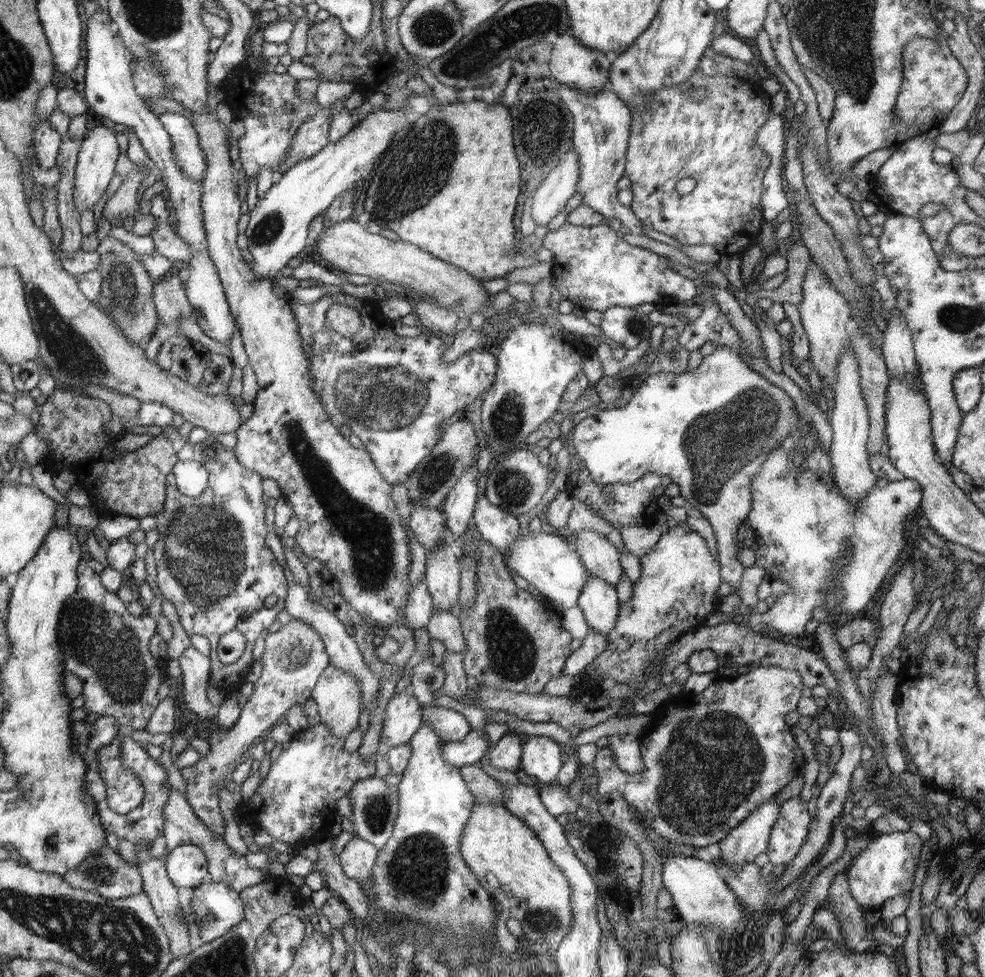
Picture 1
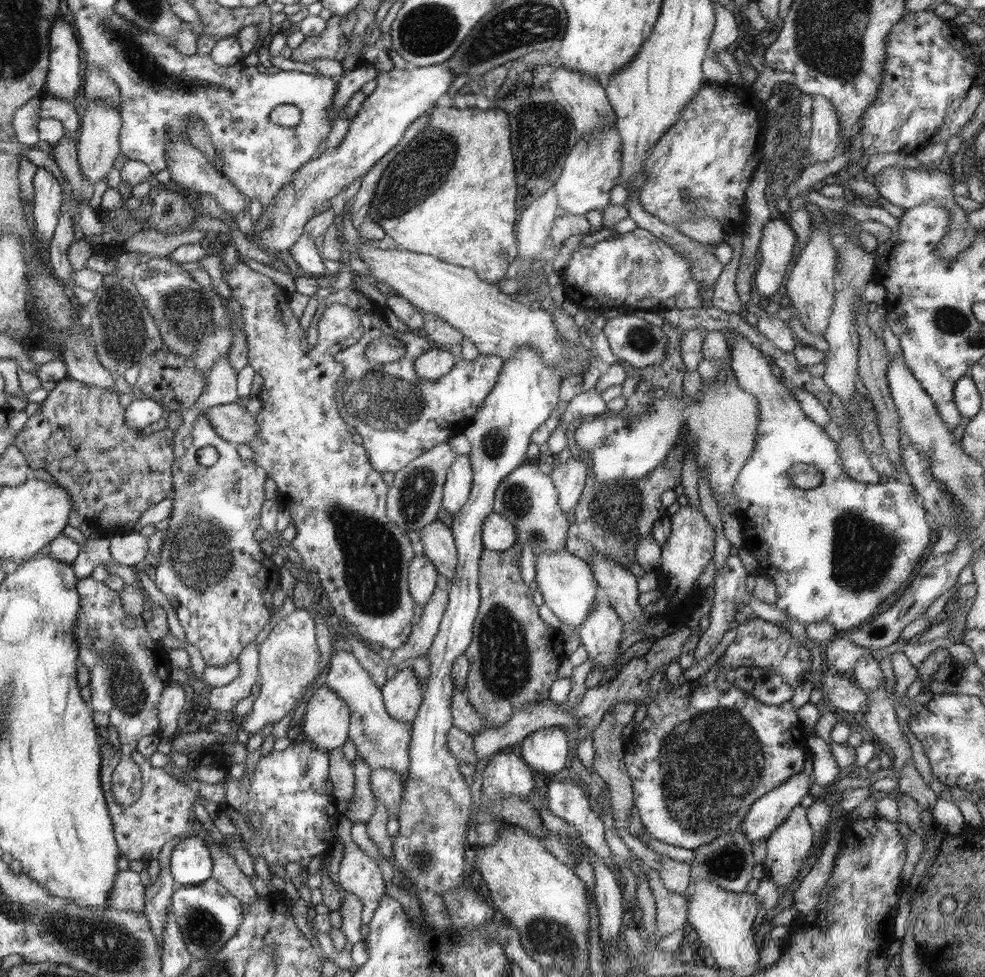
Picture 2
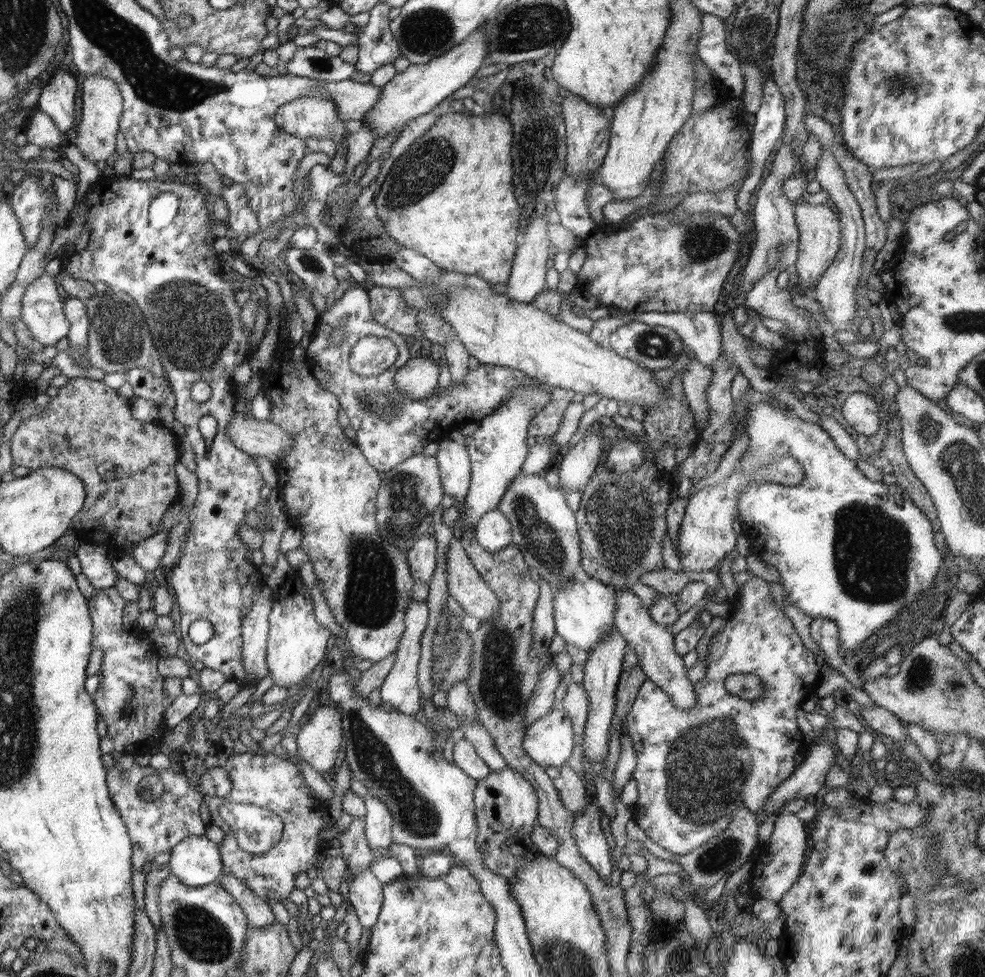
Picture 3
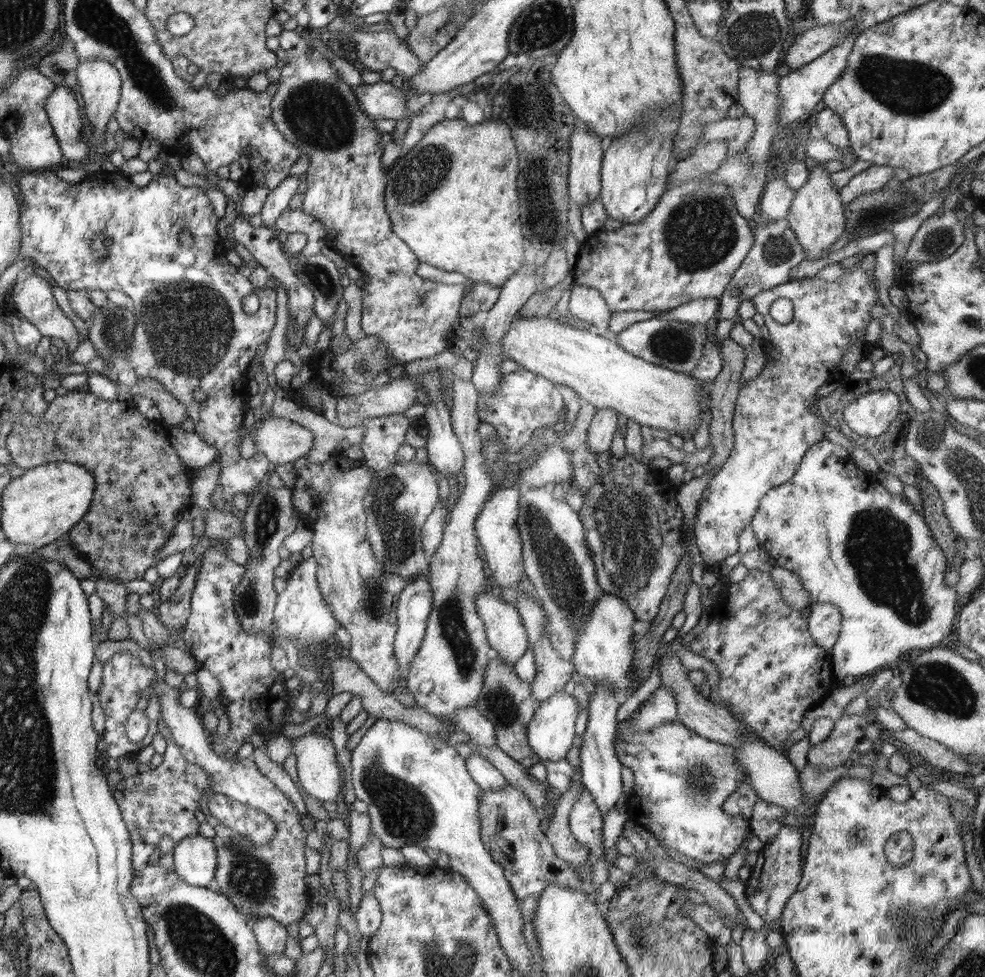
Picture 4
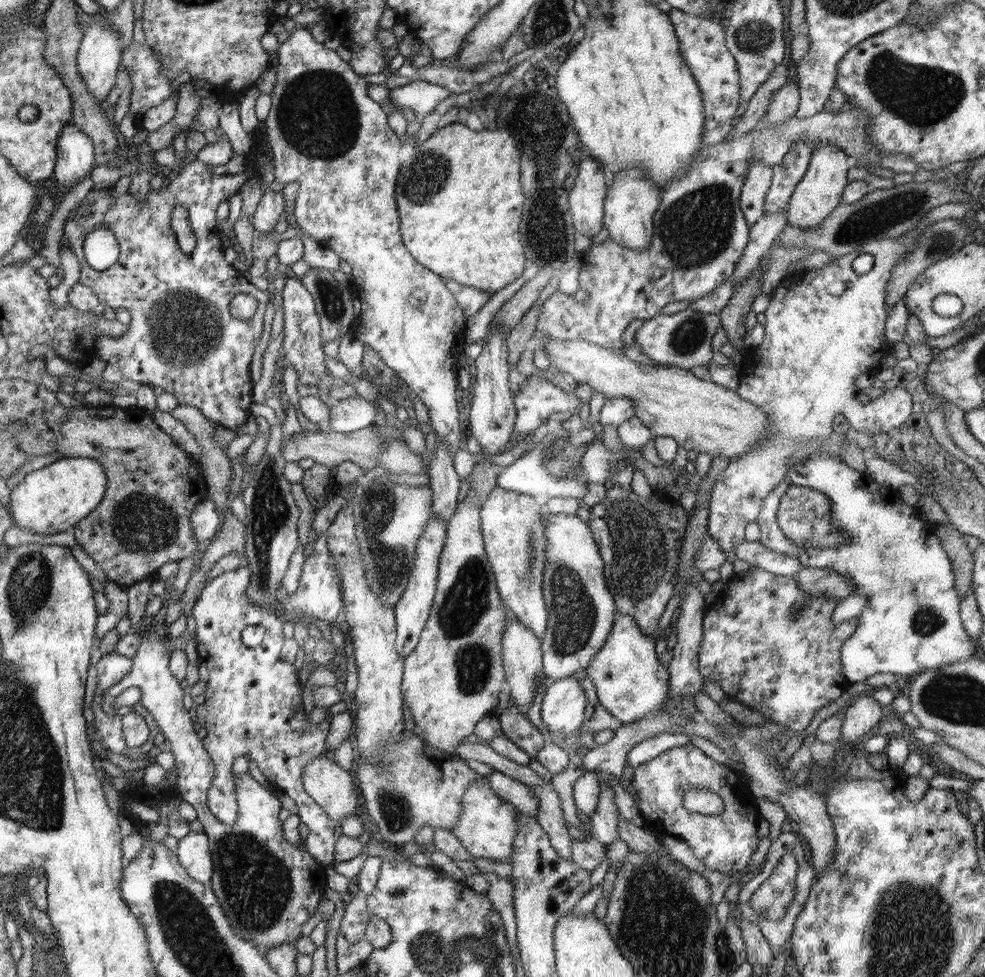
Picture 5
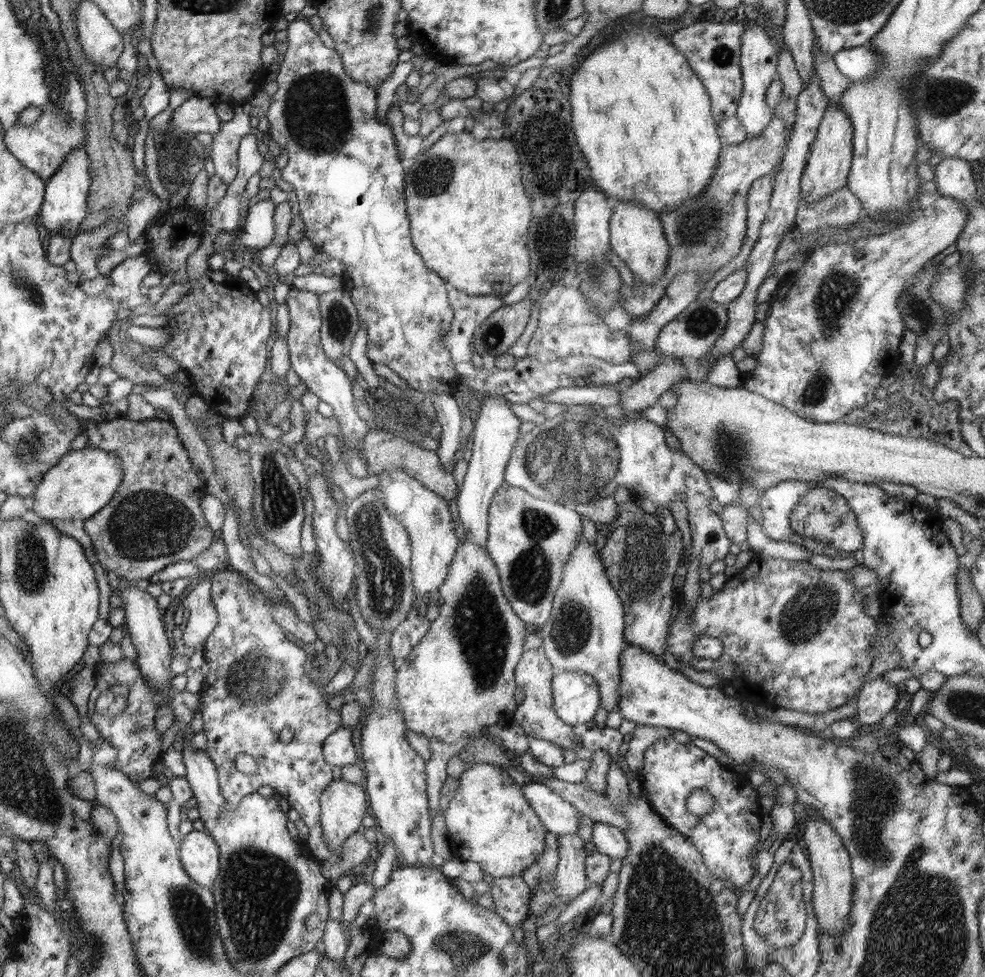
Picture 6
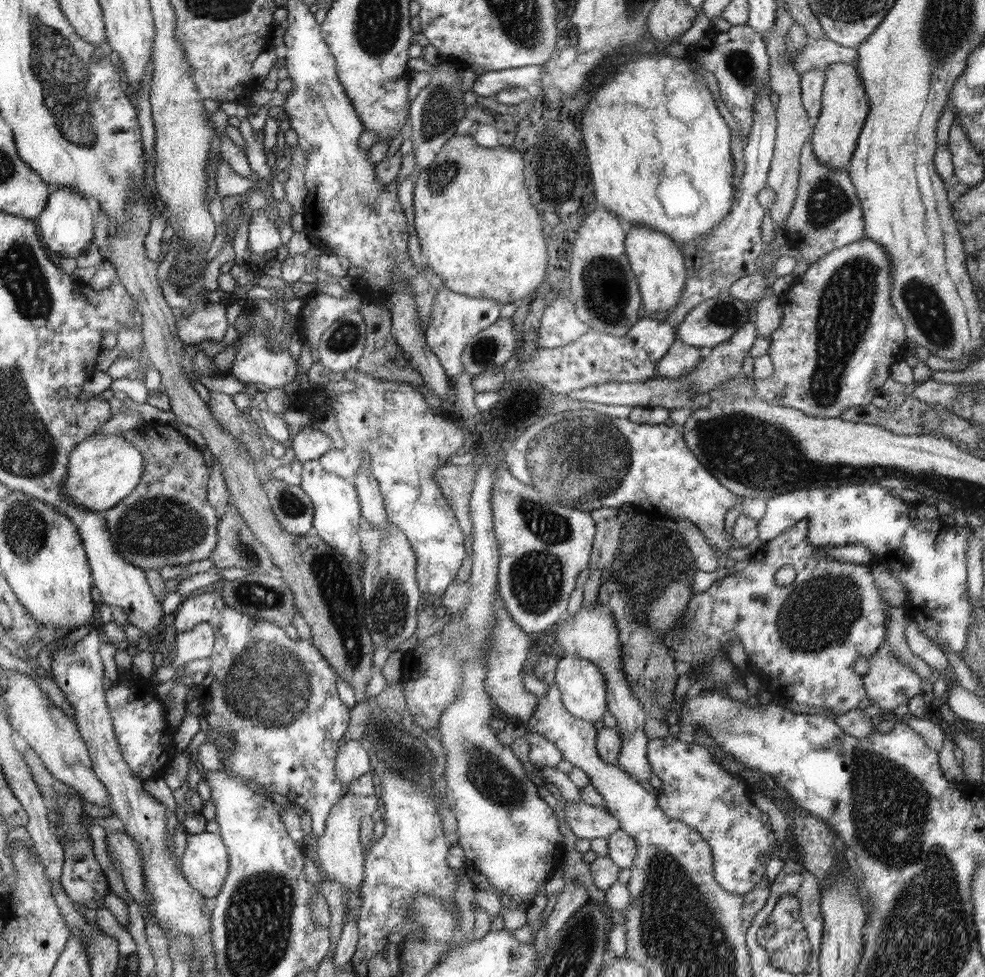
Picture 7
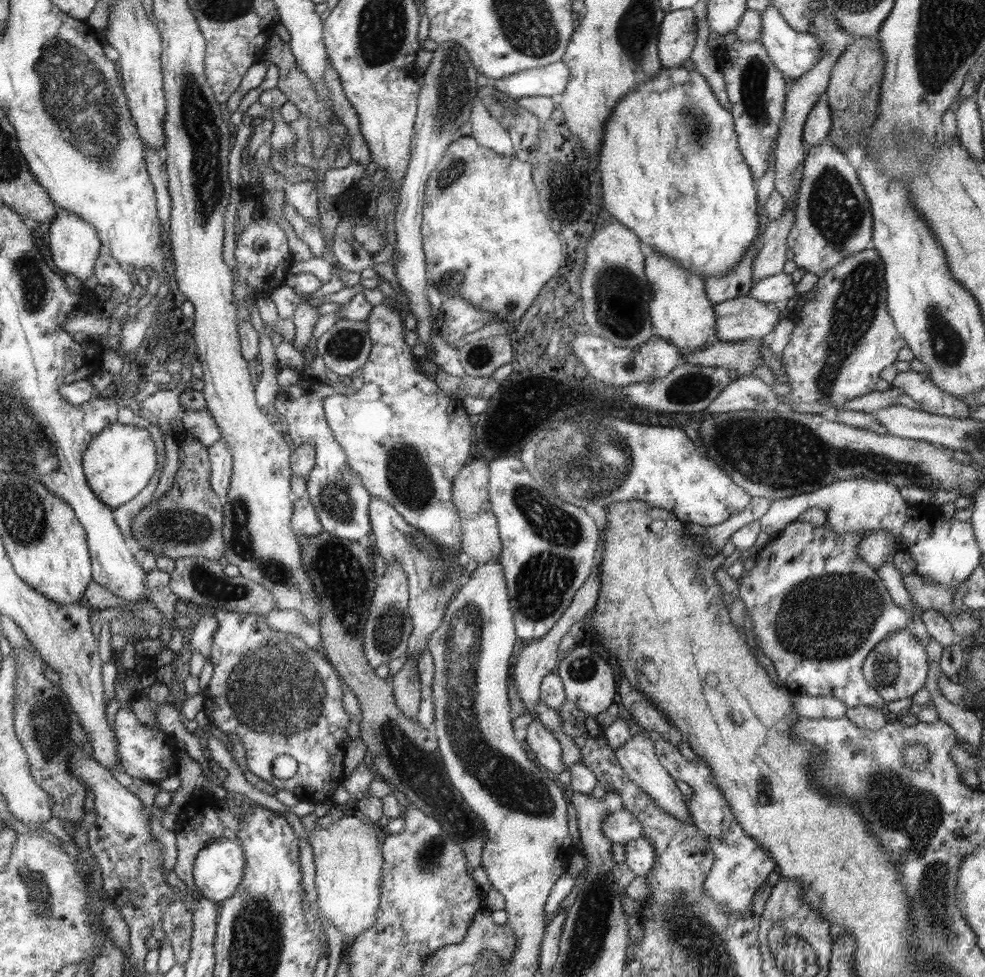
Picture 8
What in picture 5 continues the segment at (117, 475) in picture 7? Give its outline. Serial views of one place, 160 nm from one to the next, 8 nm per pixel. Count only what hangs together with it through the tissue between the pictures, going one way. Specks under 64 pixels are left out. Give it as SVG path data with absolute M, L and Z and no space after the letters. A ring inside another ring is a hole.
M62 457L49 466L28 473L10 493L10 512L15 520L13 529L44 536L64 532L68 526L86 519L107 492L107 473L103 468L92 458Z

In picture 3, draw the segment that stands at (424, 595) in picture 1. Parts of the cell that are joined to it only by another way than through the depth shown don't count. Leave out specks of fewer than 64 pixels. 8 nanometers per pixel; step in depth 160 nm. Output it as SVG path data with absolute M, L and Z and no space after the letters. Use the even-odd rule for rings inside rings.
M428 532L418 538L407 552L407 563L415 582L429 583L436 570L436 539Z

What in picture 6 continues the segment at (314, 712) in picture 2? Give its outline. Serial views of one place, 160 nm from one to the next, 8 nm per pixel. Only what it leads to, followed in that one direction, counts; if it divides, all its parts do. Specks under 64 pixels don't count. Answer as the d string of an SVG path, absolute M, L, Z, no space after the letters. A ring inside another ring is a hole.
M339 776L320 793L324 842L331 848L334 860L342 858L342 845L360 828L368 808L366 804L364 788Z

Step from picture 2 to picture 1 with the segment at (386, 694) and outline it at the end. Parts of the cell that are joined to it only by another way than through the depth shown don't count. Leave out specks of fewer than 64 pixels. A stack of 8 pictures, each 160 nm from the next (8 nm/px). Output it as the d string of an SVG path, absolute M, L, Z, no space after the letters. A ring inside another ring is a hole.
M410 688L394 695L385 708L385 719L379 738L382 753L400 744L408 743L419 731L422 717L420 702L414 698Z

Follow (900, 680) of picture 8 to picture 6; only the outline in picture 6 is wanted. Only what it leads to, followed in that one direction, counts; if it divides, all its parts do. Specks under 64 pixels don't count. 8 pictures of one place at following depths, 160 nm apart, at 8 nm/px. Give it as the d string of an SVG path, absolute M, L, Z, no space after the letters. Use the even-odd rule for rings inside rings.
M882 675L864 683L860 694L856 697L857 712L855 722L861 726L872 726L881 720L893 708L896 708L898 699L913 696L905 690L903 683L888 685L882 681Z

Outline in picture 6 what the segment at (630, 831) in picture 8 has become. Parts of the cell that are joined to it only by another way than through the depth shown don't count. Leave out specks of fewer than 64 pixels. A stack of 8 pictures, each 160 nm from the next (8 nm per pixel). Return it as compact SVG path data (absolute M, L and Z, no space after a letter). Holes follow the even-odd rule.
M527 782L520 788L524 799L534 809L540 823L558 836L577 834L580 826L580 817L576 806L570 805L562 797L554 793L548 786L540 782Z

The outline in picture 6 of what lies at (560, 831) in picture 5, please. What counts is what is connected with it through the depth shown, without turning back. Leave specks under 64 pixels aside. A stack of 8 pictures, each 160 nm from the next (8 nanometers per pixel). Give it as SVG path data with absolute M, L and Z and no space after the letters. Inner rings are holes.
M577 834L558 837L555 895L567 906L589 887L585 870L585 841Z

